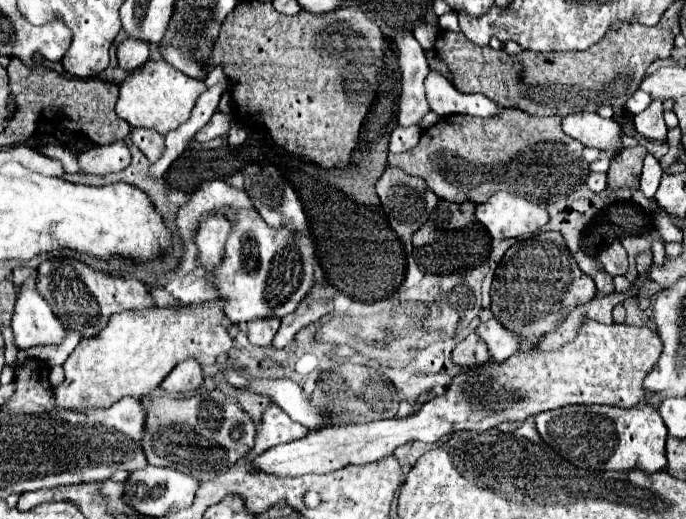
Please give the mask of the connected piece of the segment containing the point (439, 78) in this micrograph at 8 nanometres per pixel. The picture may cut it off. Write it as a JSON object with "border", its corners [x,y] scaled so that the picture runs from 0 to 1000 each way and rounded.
{"border":[[[627,135],[621,154],[621,185],[627,193],[630,216],[638,224],[659,224],[659,220],[685,220],[697,227],[717,227],[729,220],[729,204],[717,197],[706,181],[673,181],[668,177],[644,143]]]}

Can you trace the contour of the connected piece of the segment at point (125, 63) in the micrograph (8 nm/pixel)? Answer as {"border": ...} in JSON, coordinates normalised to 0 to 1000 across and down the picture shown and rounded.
{"border":[[[184,73],[184,81],[172,85],[169,108],[172,108],[175,131],[190,139],[190,135],[210,127],[210,119],[219,108],[219,89],[210,77],[201,77],[201,73]]]}

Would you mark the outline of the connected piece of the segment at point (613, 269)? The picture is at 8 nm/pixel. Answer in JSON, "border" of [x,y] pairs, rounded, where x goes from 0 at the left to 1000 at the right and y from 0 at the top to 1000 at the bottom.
{"border":[[[895,466],[889,470],[889,478],[878,482],[872,489],[872,501],[878,505],[880,520],[889,528],[889,532],[910,532],[913,520],[915,520],[915,493],[913,493],[913,482],[907,478],[904,466]]]}

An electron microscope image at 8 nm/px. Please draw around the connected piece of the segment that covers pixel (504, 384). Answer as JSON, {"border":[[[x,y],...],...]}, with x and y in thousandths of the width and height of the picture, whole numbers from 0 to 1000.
{"border":[[[851,617],[843,647],[805,678],[787,678],[781,667],[767,667],[764,674],[752,678],[735,697],[708,697],[700,705],[688,705],[679,717],[662,724],[659,740],[650,748],[644,763],[624,771],[609,794],[592,805],[569,805],[569,809],[548,809],[536,817],[507,817],[507,821],[481,821],[469,825],[469,832],[452,832],[440,848],[429,848],[414,859],[399,859],[388,867],[370,890],[373,902],[382,909],[394,909],[402,917],[440,917],[440,913],[475,913],[487,909],[507,894],[539,894],[554,886],[563,875],[571,875],[574,863],[615,848],[615,852],[638,852],[647,836],[665,829],[691,829],[706,832],[732,813],[764,813],[767,805],[793,794],[810,790],[828,778],[889,778],[901,786],[924,786],[942,767],[942,751],[936,736],[948,709],[965,682],[965,655],[959,651],[956,636],[915,628],[915,624],[878,624],[869,617]]]}

